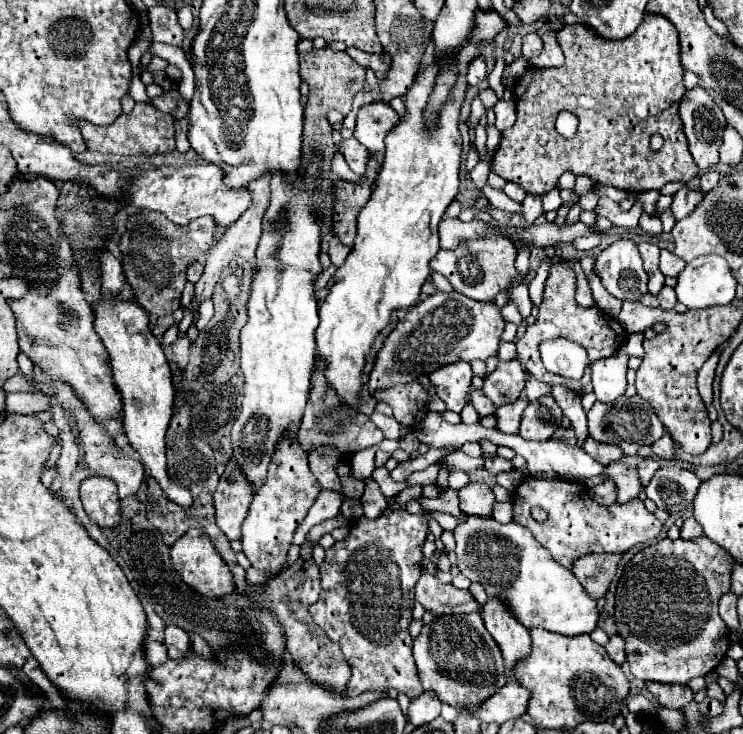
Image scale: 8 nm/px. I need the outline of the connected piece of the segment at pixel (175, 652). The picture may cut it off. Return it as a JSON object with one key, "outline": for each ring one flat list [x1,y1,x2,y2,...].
{"outline":[[168,625,164,631,164,645,168,649,170,659,182,659,182,655,186,655,186,651,192,649,192,641,190,635,186,631,182,631,180,627]]}

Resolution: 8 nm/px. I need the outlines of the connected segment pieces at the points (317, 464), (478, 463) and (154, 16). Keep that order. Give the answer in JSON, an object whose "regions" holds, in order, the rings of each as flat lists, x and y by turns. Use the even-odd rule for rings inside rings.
{"regions":[[[320,446,308,455,309,467,316,477,322,490,341,493,341,485,336,469,341,462,340,453,336,448],[328,453,328,454,322,454]],[[458,450,445,459,447,466,451,472,455,470,470,471,484,466,485,460,481,457,471,458,463,453,462,450]],[[150,7,148,19,150,19,150,29,152,29,152,41,162,41,162,43,182,47,184,29,180,27,174,9]]]}

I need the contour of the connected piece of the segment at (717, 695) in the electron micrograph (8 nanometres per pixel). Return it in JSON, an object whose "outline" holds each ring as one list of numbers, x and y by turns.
{"outline":[[710,671,704,679,706,679,706,693,708,693,708,697,714,697,714,699,720,699,720,701,724,701,726,699,726,695,722,693,722,689,718,687,718,683,714,681,714,671]]}

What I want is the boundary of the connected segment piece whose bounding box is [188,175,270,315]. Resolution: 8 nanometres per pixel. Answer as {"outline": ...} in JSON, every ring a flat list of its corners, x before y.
{"outline":[[260,175,258,179,254,179,254,183,250,183,248,189,250,189,250,193,252,193,252,205,244,211,244,215,242,215,234,225,230,225,230,227,226,229,226,233,220,237,220,241,218,241,218,243,208,251,208,255,206,255,206,267,204,267,204,273,202,273,200,281,196,283,196,293,194,293,194,299,192,299,190,307,188,307,194,315,198,315,198,307,200,307,200,303,202,303,204,299,210,299,210,297,212,297,212,291,214,291,218,279,220,279,222,267,226,267,234,257,242,257,253,266,256,264,256,245,258,245,260,233,262,233,260,223,262,223,262,217,264,217,264,213,266,213,268,201,270,201,270,177]]}

